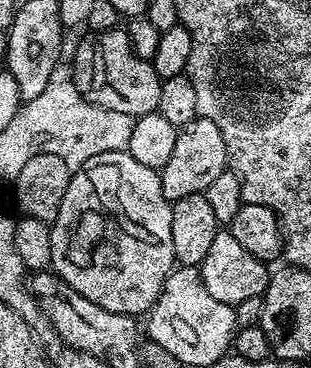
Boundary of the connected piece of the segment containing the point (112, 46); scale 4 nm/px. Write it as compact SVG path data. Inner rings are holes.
M118 26L106 32L89 32L77 44L71 59L73 69L73 86L79 90L81 97L95 106L103 106L107 110L119 110L119 114L127 114L134 118L146 116L157 111L159 106L159 90L161 77L153 69L150 61L139 58L129 41L129 33Z

